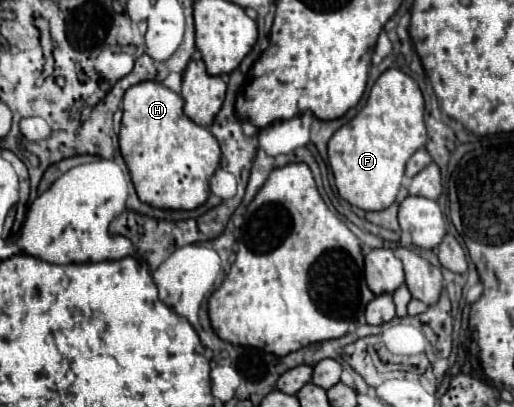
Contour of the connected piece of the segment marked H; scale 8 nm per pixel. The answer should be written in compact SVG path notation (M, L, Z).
M159 82L131 86L123 98L119 146L137 196L153 208L195 210L209 198L209 180L219 168L221 148L209 128L183 118L183 98Z

